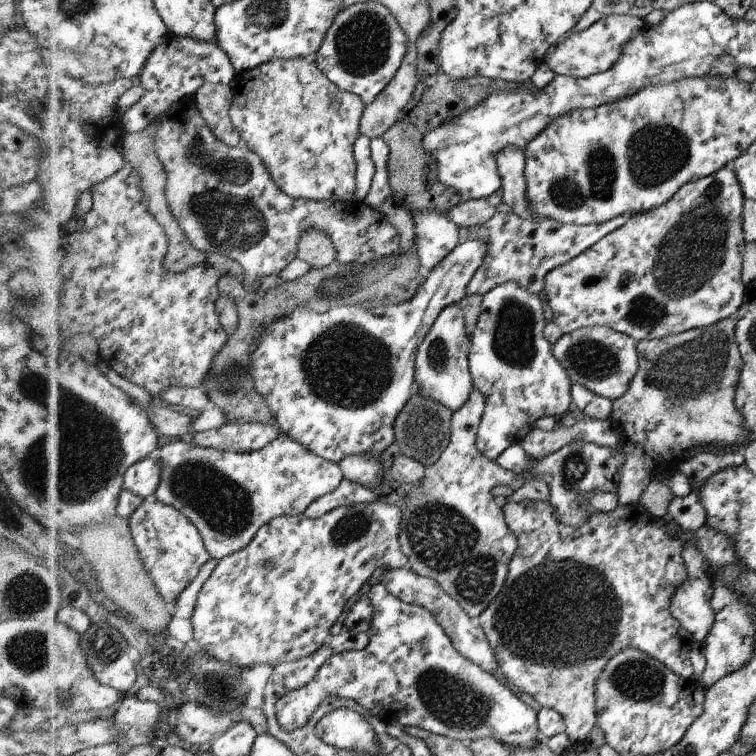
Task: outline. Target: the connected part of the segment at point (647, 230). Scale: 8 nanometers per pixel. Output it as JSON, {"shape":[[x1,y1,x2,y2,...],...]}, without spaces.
{"shape":[[726,165,716,174,684,185,666,204,633,213,620,228,546,274,544,292,547,292,553,322,563,334,588,326,608,326,639,341,706,328,733,317,746,300,747,288,741,276,746,243,743,237,745,204,738,175,732,165]]}

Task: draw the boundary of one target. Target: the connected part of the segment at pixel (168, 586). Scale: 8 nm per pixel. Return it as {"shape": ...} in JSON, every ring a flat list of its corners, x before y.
{"shape":[[157,498,146,499,134,512,131,527,141,557,159,592,167,602,176,602,213,557,199,527,176,506]]}

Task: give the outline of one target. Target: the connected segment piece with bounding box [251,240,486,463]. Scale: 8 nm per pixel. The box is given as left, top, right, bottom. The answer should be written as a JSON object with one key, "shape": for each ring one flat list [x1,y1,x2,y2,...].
{"shape":[[461,240,446,258,436,264,430,272,430,276,418,287,413,298,405,303,397,305,382,304,378,305,339,305,332,307,326,312,316,312,315,310,306,310,306,308,297,308,294,314,280,318,272,322,268,326,268,330,264,330,264,336,260,340,258,350,254,352,254,364,252,364,252,376,256,378,256,386,259,387,259,393,268,399,268,404,272,407,272,412,276,416,277,424,281,431,288,436,296,439,296,442,303,443,312,451,312,454,320,455,320,458,328,459,328,462,339,463,351,456,359,454,382,454,395,442,395,421,398,416,406,408,408,400,414,393,415,386,415,360,418,356,419,346,426,340,427,334,435,326,435,322,439,318,439,314,443,312,447,306,458,303,467,295,467,290,471,284,472,277,475,276,476,269,480,268,480,264,486,256,486,244,480,240]]}

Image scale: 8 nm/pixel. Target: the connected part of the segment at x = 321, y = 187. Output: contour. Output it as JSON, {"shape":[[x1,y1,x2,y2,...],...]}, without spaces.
{"shape":[[309,58,295,59,274,59,254,70,247,70,246,73,237,73,236,78,232,82,234,90,234,102,231,110,231,116,234,124,242,131,244,143,249,145,252,150,262,156,267,164,268,170,271,171,273,178,279,183,279,186,287,191,294,198,312,199,316,201,332,200,332,201,352,201,356,196,358,164,355,162,354,144,360,135,359,122,363,118,363,112,366,105,360,95,350,94,339,89,336,83,327,77,316,66,316,63]]}

